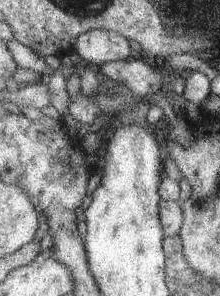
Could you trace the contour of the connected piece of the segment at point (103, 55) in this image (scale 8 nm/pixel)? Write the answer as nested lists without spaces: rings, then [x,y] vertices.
[[[105,29],[86,31],[78,38],[75,50],[87,64],[97,64],[100,68],[108,62],[131,59],[129,39]]]

